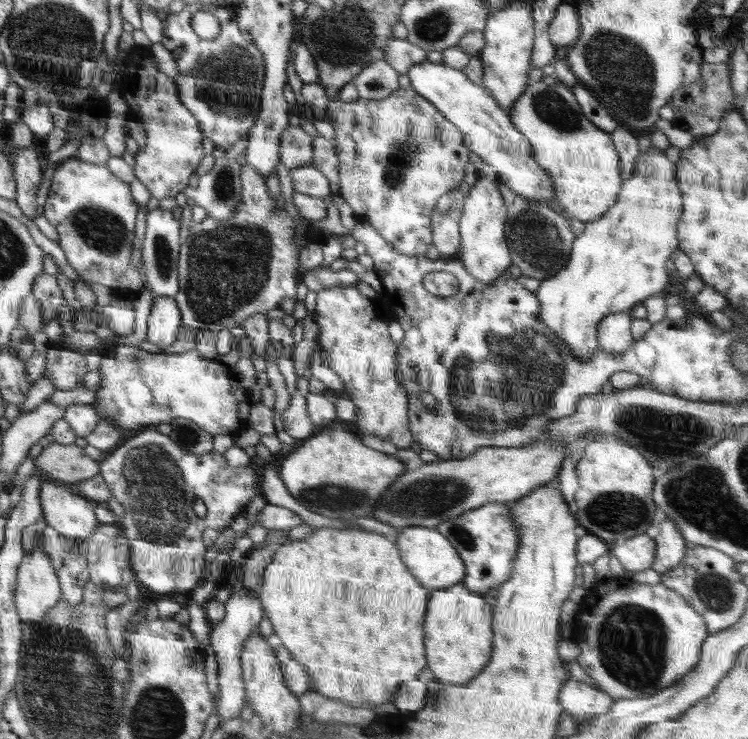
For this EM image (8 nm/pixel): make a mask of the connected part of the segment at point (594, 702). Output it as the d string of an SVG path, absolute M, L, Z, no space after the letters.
M568 678L561 686L557 701L564 712L582 723L597 714L608 712L614 702L603 690L575 678Z

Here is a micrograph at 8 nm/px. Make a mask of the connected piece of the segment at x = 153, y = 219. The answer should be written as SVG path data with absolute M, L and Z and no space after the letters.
M160 208L150 210L146 219L146 232L141 244L143 280L153 293L160 296L174 297L179 294L179 274L177 264L182 240L179 239L179 221L169 210Z

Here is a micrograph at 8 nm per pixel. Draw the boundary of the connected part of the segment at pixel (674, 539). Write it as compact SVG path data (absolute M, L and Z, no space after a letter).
M671 518L662 520L659 535L654 540L657 547L651 568L660 574L676 566L684 558L684 553L688 549L684 538L676 528L676 523L671 522Z

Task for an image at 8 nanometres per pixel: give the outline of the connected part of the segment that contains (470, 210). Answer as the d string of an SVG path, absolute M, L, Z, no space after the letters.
M488 164L477 171L477 179L469 194L465 195L463 211L459 220L461 236L458 257L471 277L481 283L491 285L502 273L513 264L511 254L505 239L507 208L499 191L500 174Z

